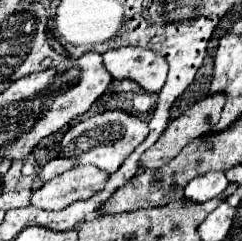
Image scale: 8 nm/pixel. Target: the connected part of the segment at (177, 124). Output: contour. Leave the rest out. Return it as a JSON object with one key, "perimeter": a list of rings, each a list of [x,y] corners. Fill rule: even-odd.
{"perimeter":[[[216,93],[198,101],[188,111],[184,111],[178,119],[174,119],[168,125],[168,129],[160,135],[160,139],[142,155],[140,159],[142,167],[160,169],[168,161],[172,161],[182,151],[182,147],[186,147],[190,141],[210,133],[212,127],[220,121],[224,103],[226,103],[226,95]]]}

